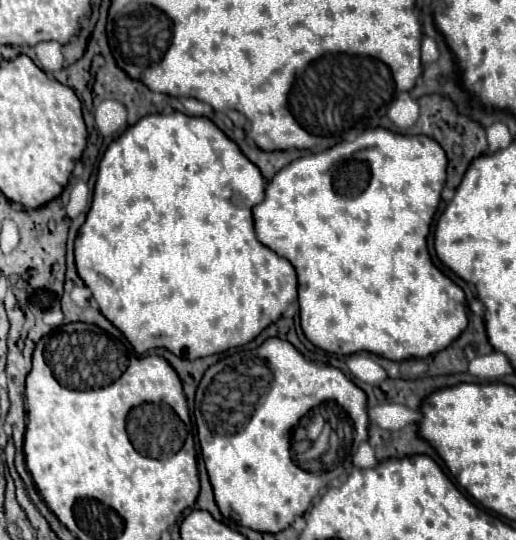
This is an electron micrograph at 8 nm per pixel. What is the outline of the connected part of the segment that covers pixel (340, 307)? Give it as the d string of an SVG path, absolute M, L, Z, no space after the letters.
M373 128L373 130L363 132L361 136L357 136L351 142L341 142L329 150L293 160L283 170L279 170L273 176L273 180L267 184L263 202L253 208L255 232L257 232L257 238L267 248L275 250L279 256L287 258L295 266L297 276L299 276L301 328L315 346L319 346L327 352L333 352L333 354L355 354L355 352L365 350L365 352L371 352L371 354L377 354L377 356L383 356L389 360L427 358L429 354L445 350L467 328L463 290L433 264L429 250L427 250L429 226L439 208L441 190L443 190L445 178L447 178L445 170L447 170L447 156L437 140L433 140L429 136L403 136L403 134L391 132L387 128Z

